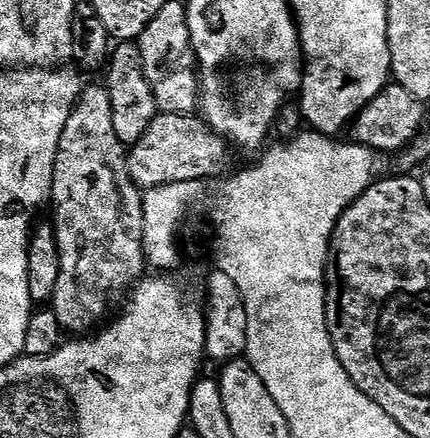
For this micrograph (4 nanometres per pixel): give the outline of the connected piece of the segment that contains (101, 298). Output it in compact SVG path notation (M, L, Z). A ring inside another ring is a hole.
M86 85L82 89L81 96L77 99L77 107L67 120L67 128L63 128L59 152L55 156L52 206L51 225L57 236L62 271L59 272L51 308L57 313L62 331L69 333L70 330L70 335L81 336L100 327L110 317L109 305L119 301L124 294L126 297L131 288L147 274L145 198L133 183L133 177L129 175L127 146L119 140L119 136L115 136L111 96L104 85Z

